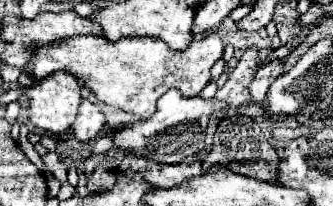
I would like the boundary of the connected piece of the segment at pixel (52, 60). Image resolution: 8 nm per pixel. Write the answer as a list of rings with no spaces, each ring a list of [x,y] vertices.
[[[215,33],[197,39],[187,49],[179,51],[169,49],[167,43],[153,37],[133,37],[109,43],[103,37],[77,35],[73,39],[65,39],[65,43],[35,47],[33,59],[27,63],[27,73],[35,79],[43,79],[53,71],[63,69],[85,81],[85,87],[89,87],[101,103],[121,107],[137,117],[149,117],[155,111],[157,99],[171,87],[185,97],[195,97],[211,81],[211,67],[221,59],[223,49],[225,45]]]

